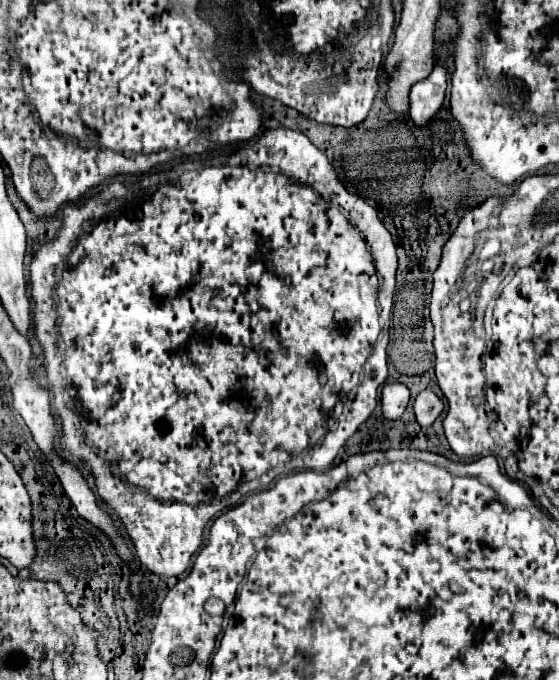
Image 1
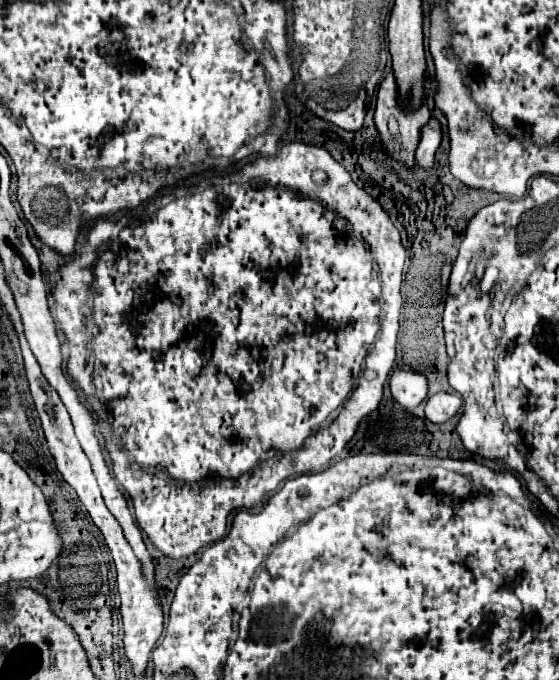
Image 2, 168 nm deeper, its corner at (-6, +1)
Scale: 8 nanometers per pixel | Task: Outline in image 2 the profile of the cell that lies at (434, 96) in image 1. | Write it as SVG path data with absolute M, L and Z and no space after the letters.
M431 117L429 123L425 123L421 129L421 139L415 151L415 159L423 169L431 169L439 143L441 143L441 125L435 117Z

